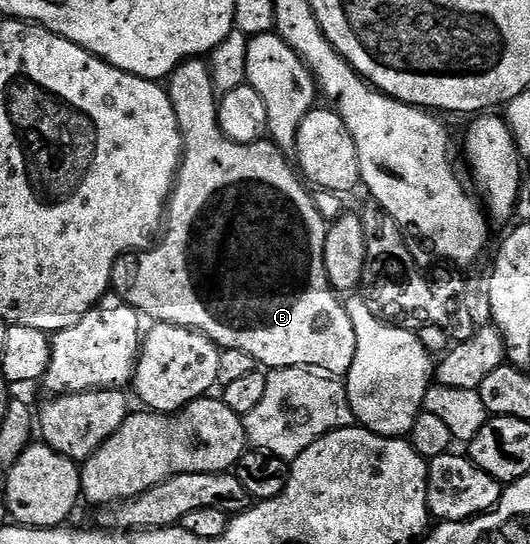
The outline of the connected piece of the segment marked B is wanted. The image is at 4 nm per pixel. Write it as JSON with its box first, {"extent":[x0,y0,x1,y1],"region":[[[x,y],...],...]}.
{"extent":[124,60,356,376],"region":[[[191,60],[179,64],[168,79],[168,93],[182,133],[182,165],[178,168],[178,177],[174,180],[174,188],[164,215],[164,233],[157,245],[139,257],[142,259],[138,262],[138,271],[135,272],[130,287],[124,290],[126,302],[133,310],[154,322],[167,322],[189,330],[199,330],[222,350],[248,352],[248,356],[252,356],[255,363],[262,368],[283,370],[289,366],[304,366],[327,376],[346,375],[352,368],[352,360],[356,360],[356,328],[338,291],[330,287],[328,272],[324,268],[324,244],[328,222],[314,207],[311,191],[296,173],[291,159],[289,162],[286,159],[289,157],[269,140],[236,144],[228,140],[228,136],[224,136],[224,132],[218,126],[218,98],[210,82],[210,67],[205,61]]]}

